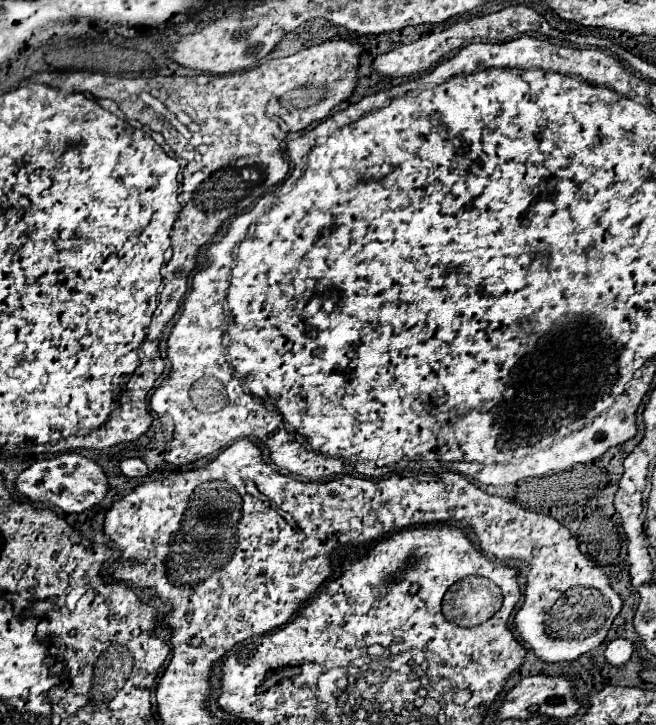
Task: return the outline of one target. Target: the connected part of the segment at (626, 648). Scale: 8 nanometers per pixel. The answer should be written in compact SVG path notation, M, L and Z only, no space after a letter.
M624 638L612 640L612 642L608 644L606 652L604 652L606 660L608 660L612 666L622 666L622 664L626 664L628 658L630 658L630 654L632 654L632 644L630 644L628 640L624 640Z

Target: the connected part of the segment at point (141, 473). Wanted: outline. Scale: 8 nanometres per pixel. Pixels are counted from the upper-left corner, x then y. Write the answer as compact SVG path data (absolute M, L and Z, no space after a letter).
M130 458L130 460L122 460L120 462L120 470L124 476L128 478L144 478L150 474L148 466L140 460L140 458Z

